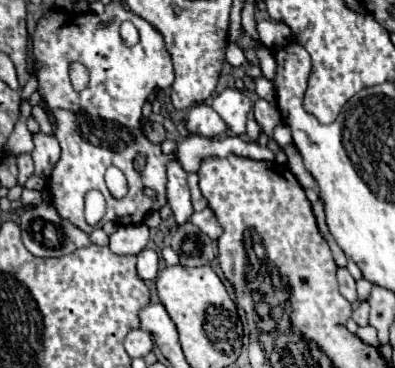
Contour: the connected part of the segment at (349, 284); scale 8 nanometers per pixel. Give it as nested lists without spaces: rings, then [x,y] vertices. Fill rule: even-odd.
[[[338,267],[338,283],[340,283],[340,293],[342,293],[350,303],[356,303],[356,301],[358,301],[356,281],[354,281],[354,277],[348,273],[346,267]]]

